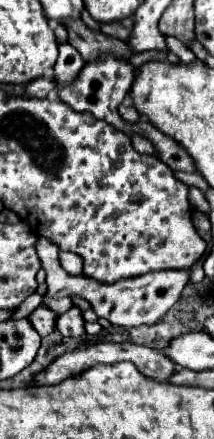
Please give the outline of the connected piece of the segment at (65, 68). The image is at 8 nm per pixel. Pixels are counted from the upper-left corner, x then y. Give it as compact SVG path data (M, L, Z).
M68 42L58 46L58 60L54 64L54 78L58 84L70 84L82 70L84 62L80 62L80 52L72 48Z

